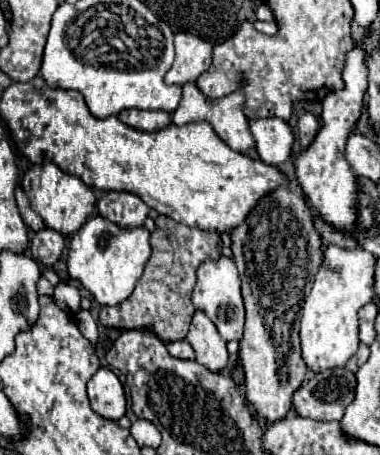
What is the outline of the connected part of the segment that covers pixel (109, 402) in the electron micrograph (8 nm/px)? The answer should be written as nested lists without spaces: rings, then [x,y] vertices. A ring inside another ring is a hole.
[[[100,367],[88,383],[92,409],[106,419],[118,421],[126,413],[126,395],[120,379],[108,367]]]

